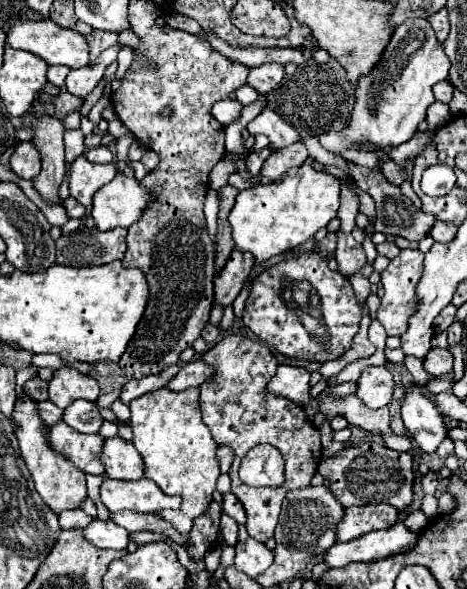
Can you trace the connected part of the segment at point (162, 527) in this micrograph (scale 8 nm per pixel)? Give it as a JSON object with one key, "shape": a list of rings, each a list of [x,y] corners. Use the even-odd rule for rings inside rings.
{"shape":[[[123,511],[123,513],[111,513],[111,519],[125,527],[127,531],[157,531],[157,533],[165,533],[167,537],[171,537],[173,541],[185,545],[187,543],[187,535],[179,535],[167,521],[157,519],[153,513],[133,513],[133,511]]]}

